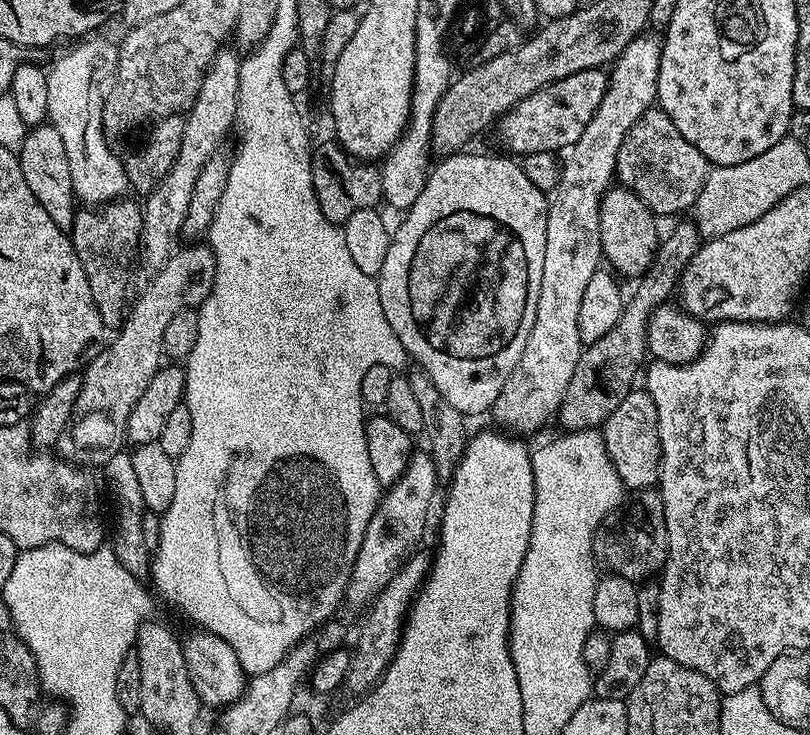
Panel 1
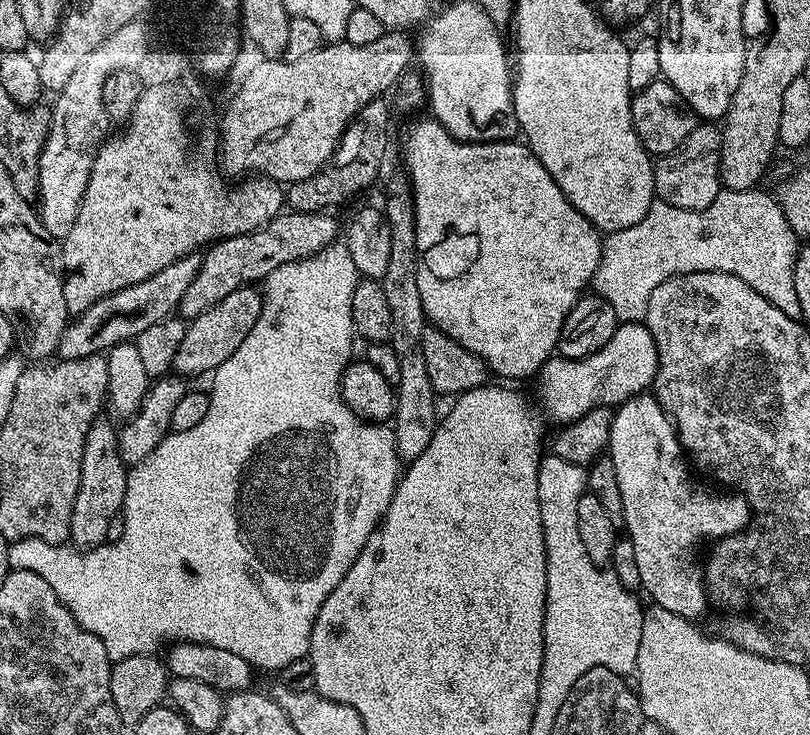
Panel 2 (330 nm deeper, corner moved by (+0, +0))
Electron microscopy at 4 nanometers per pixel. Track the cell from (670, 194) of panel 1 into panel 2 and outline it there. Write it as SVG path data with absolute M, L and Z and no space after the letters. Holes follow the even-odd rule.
M712 122L697 123L696 129L668 156L655 161L652 173L656 196L671 206L682 210L702 210L710 206L722 189L720 182L720 133L721 129Z

